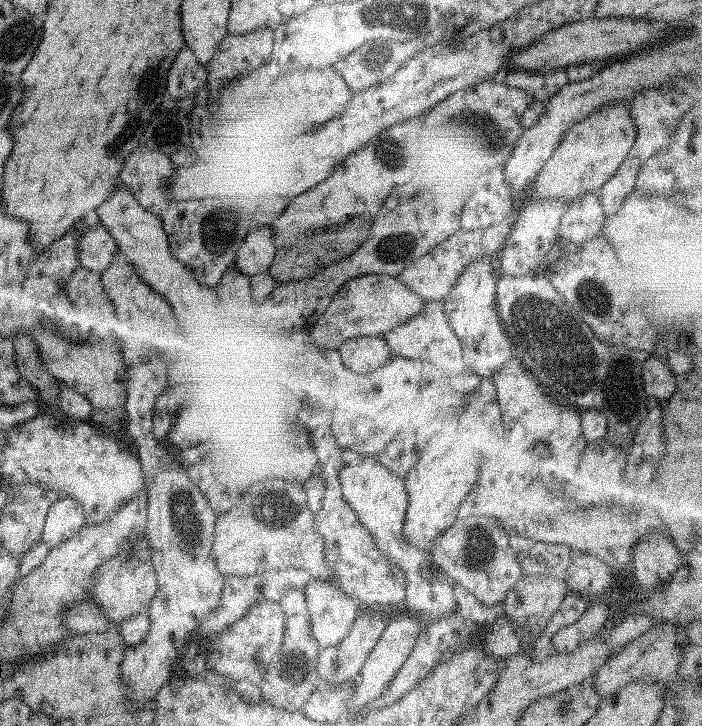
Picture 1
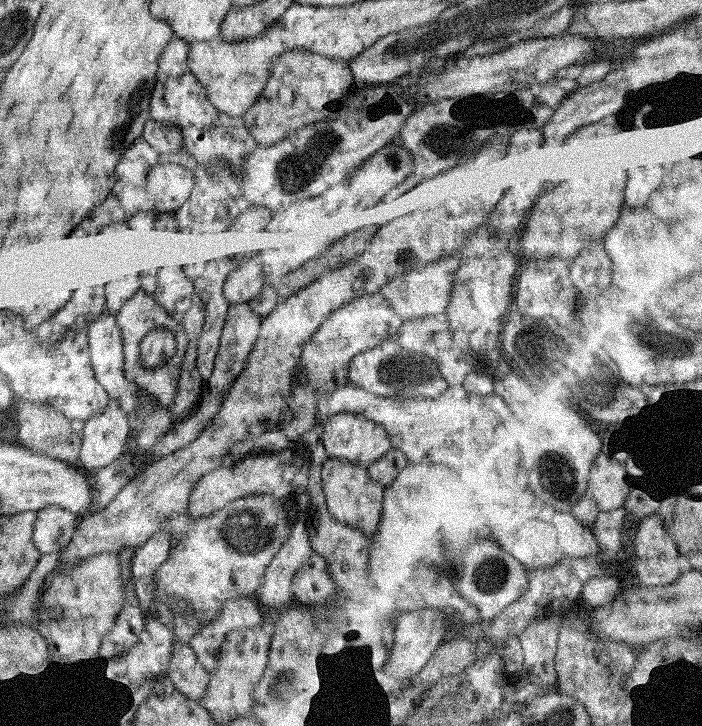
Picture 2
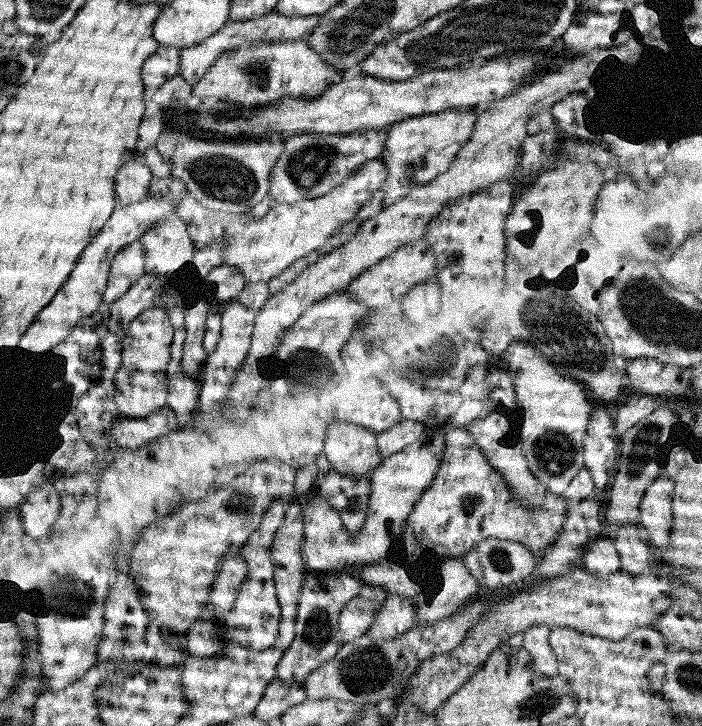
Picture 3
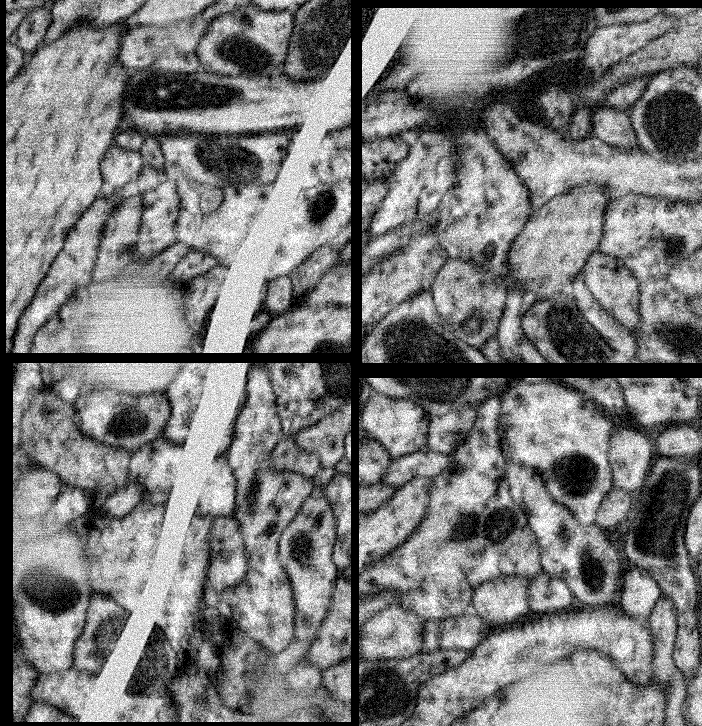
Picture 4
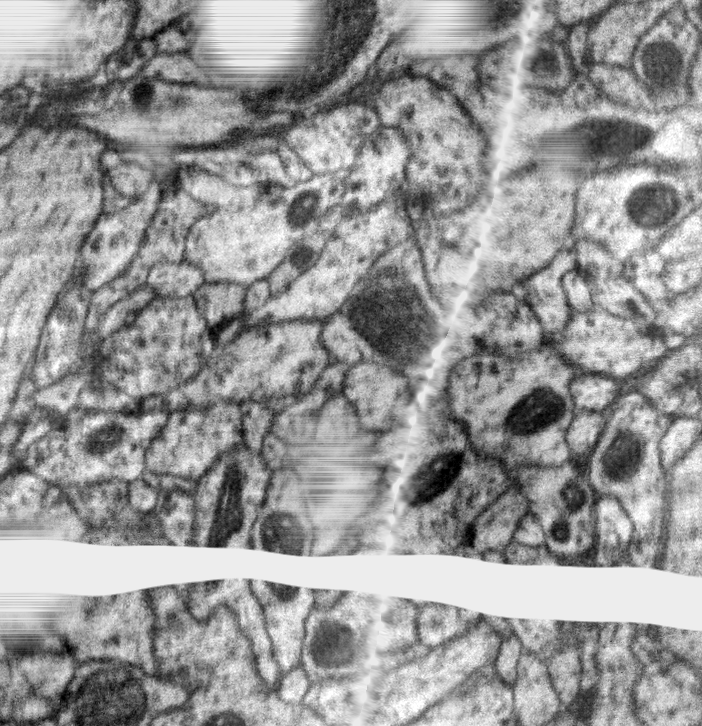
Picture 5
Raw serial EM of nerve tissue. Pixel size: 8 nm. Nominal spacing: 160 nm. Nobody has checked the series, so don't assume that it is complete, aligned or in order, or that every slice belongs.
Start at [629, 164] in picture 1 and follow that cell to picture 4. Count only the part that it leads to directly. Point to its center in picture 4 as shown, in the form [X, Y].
[672, 120]

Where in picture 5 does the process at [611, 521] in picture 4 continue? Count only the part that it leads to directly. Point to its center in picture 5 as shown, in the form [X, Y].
[582, 434]

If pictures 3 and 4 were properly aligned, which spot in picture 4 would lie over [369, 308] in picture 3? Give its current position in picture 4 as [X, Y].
[394, 314]

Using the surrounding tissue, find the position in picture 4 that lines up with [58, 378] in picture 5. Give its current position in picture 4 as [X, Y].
[56, 369]

